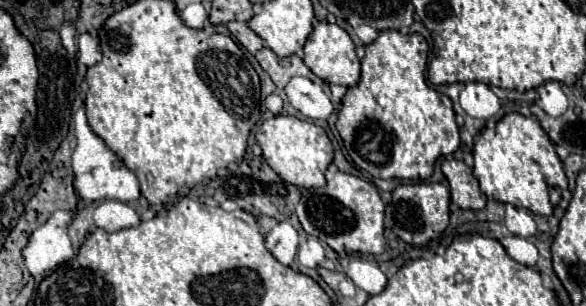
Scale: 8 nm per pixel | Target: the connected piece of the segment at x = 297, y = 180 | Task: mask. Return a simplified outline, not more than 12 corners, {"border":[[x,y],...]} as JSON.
{"border":[[276,114],[256,140],[298,188],[324,186],[334,158],[324,128]]}

